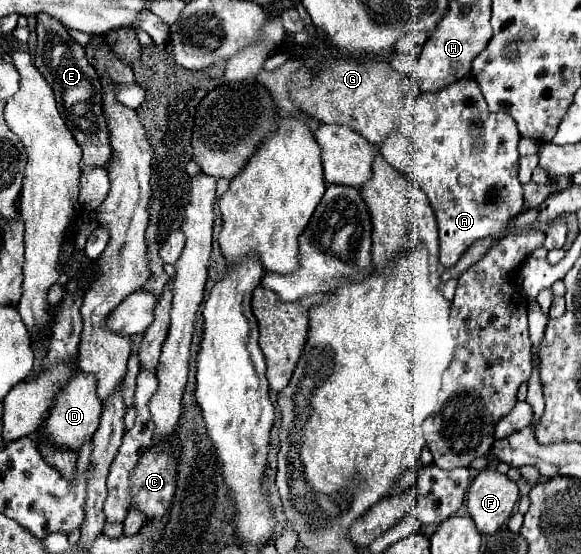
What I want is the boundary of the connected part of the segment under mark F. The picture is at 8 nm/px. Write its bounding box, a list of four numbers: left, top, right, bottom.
[467,470,519,534]

